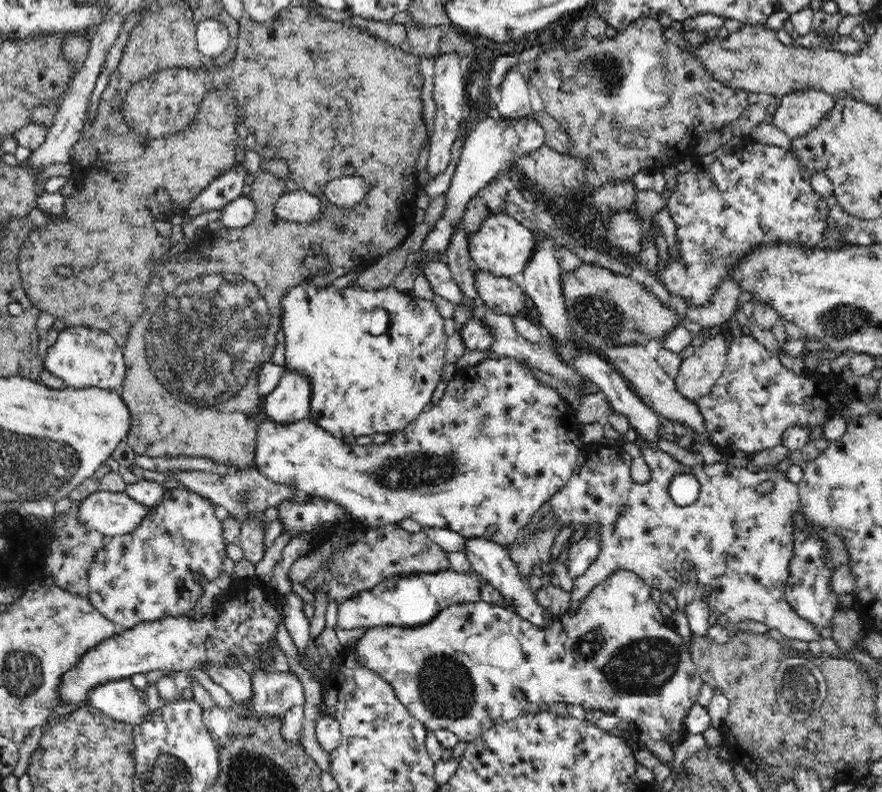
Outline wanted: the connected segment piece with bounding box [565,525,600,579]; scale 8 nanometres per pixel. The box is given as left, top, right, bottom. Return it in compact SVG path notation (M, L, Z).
M596 525L588 529L587 536L574 543L568 551L565 561L568 573L572 579L585 574L588 567L598 558L600 552L600 538L596 537Z

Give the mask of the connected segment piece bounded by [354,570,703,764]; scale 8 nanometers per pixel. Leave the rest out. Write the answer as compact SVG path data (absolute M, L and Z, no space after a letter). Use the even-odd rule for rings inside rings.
M618 570L608 576L602 584L596 586L584 598L580 610L576 614L568 612L560 615L558 622L551 622L547 627L538 627L527 619L506 608L488 602L472 602L471 605L448 606L447 609L436 616L432 621L417 627L383 626L372 627L364 632L364 636L354 644L359 652L358 659L363 666L371 667L382 678L386 679L395 689L399 701L408 708L412 717L424 724L428 731L448 730L456 734L462 742L468 742L484 734L492 725L501 721L510 721L516 717L534 715L539 711L552 710L554 704L579 704L585 710L603 711L604 714L622 719L623 724L631 724L638 731L640 740L658 760L670 764L674 760L674 752L678 748L684 734L683 719L687 716L689 708L696 705L697 698L702 688L701 676L698 667L692 660L692 653L686 648L682 638L676 632L673 624L662 616L659 604L652 600L651 588L639 576L628 570Z

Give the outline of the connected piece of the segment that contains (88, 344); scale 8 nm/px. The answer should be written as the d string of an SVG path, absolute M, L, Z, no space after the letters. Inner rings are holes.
M85 326L66 327L59 332L54 345L47 348L43 364L47 372L60 378L66 386L78 389L96 387L120 390L127 372L123 351L115 338L104 331Z

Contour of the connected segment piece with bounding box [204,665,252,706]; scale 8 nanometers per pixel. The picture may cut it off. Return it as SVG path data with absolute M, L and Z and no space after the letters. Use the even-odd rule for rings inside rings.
M208 665L204 672L210 678L225 688L238 705L248 706L252 696L250 675L240 667L224 667Z

